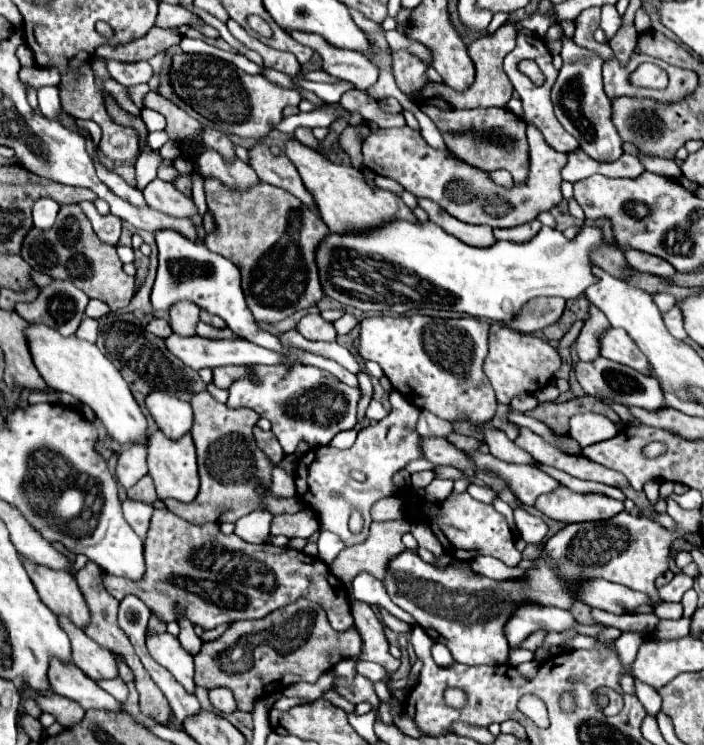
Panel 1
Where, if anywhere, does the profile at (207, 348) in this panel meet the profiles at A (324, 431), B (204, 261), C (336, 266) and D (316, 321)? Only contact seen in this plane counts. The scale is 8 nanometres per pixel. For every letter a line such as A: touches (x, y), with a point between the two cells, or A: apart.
A: touches (265, 364)
B: touches (264, 347)
C: apart
D: apart

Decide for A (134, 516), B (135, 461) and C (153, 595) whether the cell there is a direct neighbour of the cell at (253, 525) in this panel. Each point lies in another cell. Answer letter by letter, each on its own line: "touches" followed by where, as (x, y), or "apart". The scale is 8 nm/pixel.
A: apart
B: apart
C: touches (248, 541)

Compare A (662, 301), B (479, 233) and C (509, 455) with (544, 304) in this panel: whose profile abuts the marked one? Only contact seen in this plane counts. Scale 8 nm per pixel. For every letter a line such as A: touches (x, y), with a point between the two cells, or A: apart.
A: apart
B: apart
C: apart

